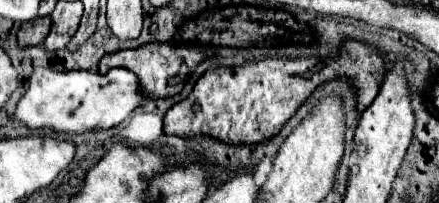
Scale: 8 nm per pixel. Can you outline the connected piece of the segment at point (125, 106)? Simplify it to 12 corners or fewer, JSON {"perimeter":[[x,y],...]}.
{"perimeter":[[126,68],[34,70],[16,118],[96,132],[144,102]]}

